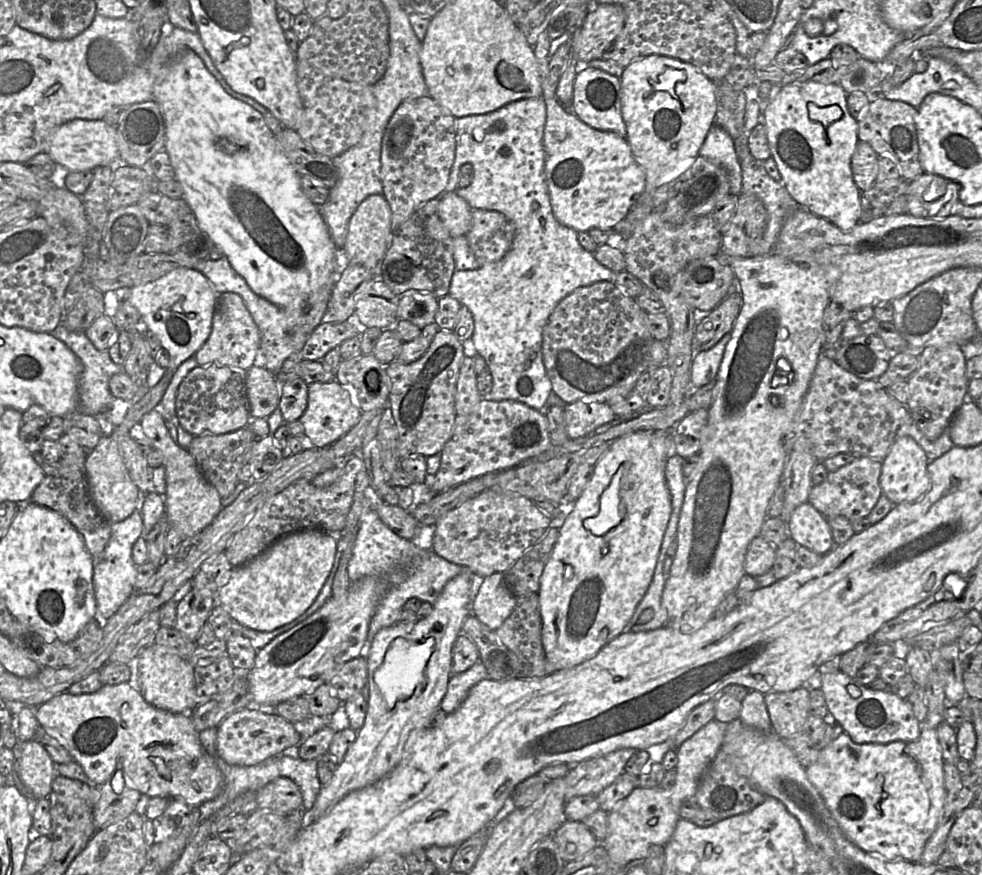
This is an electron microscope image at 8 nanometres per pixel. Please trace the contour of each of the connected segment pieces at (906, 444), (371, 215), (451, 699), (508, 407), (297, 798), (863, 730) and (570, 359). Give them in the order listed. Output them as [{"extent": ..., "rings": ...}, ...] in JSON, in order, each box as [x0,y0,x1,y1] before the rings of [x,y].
[{"extent":[880,435,930,503],"rings":[[[910,435],[899,438],[882,460],[880,486],[882,494],[894,503],[915,502],[930,488],[929,458],[924,449]]]},{"extent":[338,194,392,269],"rings":[[[373,194],[365,198],[355,210],[348,224],[345,245],[338,250],[348,261],[368,269],[377,269],[391,245],[392,237],[390,206],[382,194]]]},{"extent":[439,660,488,714],"rings":[[[480,660],[467,671],[452,674],[439,708],[447,714],[453,713],[466,699],[471,688],[486,678],[488,678],[487,671]]]},{"extent":[425,397,551,494],"rings":[[[481,397],[474,411],[463,416],[456,416],[449,440],[440,452],[440,467],[434,476],[427,474],[425,485],[435,494],[443,493],[471,479],[482,475],[515,468],[543,454],[551,446],[548,421],[545,412],[535,410],[514,400],[493,401]]]},{"extent":[257,777,303,813],"rings":[[[280,777],[268,783],[257,792],[258,809],[275,813],[290,813],[302,808],[303,796],[298,785],[287,777]]]},{"extent":[821,670,921,744],"rings":[[[840,670],[821,674],[821,683],[829,712],[855,743],[888,744],[896,741],[912,742],[919,738],[921,723],[907,699],[890,690],[872,690]]]},{"extent":[542,281,654,403],"rings":[[[599,281],[577,288],[550,315],[543,329],[542,355],[554,392],[564,403],[576,401],[607,403],[615,396],[626,398],[641,374],[649,369],[654,341],[646,323],[647,313],[615,283]]]}]

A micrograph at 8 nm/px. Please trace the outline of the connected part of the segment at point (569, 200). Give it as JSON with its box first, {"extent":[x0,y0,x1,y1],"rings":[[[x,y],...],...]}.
{"extent":[533,32,645,232],"rings":[[[548,32],[538,36],[533,47],[538,65],[542,98],[546,104],[546,124],[544,128],[543,146],[545,151],[544,171],[550,206],[555,218],[562,225],[576,232],[588,232],[591,229],[613,229],[625,218],[645,188],[645,172],[635,161],[626,138],[613,132],[600,131],[582,122],[575,114],[567,110],[557,99],[556,88],[549,75],[549,56],[551,40]]]}

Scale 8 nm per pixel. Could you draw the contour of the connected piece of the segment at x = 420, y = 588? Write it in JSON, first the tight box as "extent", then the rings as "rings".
{"extent":[348,507,467,650],"rings":[[[366,507],[361,515],[361,523],[353,547],[352,557],[348,564],[348,576],[352,584],[366,577],[378,579],[381,593],[379,603],[369,625],[365,650],[369,648],[378,631],[396,624],[399,615],[403,611],[403,605],[409,599],[417,598],[421,602],[427,602],[433,605],[445,585],[455,576],[463,571],[467,571],[467,569],[462,566],[453,564],[439,557],[432,550],[426,550],[416,546],[416,539],[418,537],[419,527],[418,534],[411,540],[399,537],[381,521],[376,511],[371,507]]]}

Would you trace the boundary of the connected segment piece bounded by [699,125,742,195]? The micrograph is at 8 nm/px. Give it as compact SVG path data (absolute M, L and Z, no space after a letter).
M713 125L700 148L699 156L723 166L729 175L730 193L742 192L742 171L734 141L721 127Z

